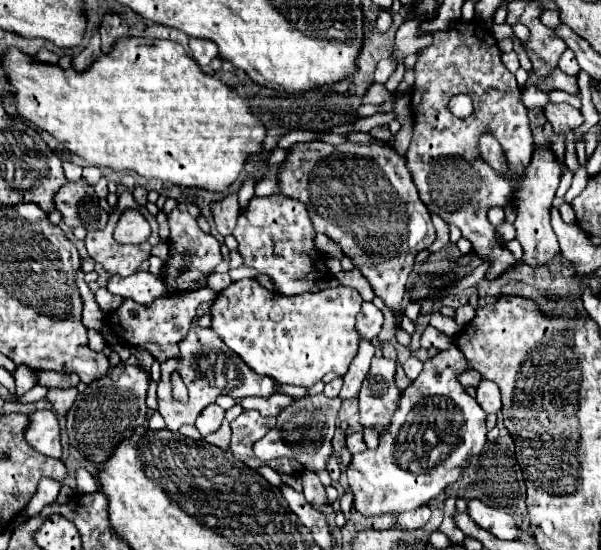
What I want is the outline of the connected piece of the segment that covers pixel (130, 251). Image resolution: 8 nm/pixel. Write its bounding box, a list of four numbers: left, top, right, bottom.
[85,190,161,276]

